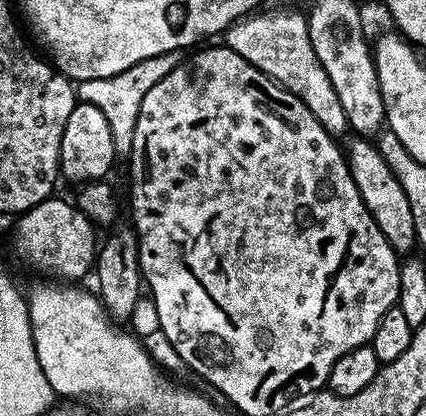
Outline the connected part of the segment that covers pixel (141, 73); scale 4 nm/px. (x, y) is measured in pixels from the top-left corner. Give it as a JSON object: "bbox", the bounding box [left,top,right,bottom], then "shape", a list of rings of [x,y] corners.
{"bbox":[77,50,186,158],"shape":[[[182,50],[170,51],[164,55],[156,55],[154,58],[143,59],[142,62],[130,66],[120,74],[112,75],[106,79],[92,79],[81,81],[77,85],[77,99],[90,103],[102,110],[104,117],[110,124],[115,152],[124,158],[131,155],[133,146],[133,128],[137,122],[138,110],[141,109],[142,99],[147,91],[162,80],[186,58]]]}

